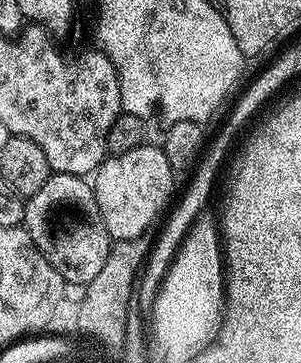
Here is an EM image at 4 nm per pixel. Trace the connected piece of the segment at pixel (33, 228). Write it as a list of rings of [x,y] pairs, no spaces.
[[[53,172],[43,187],[25,200],[24,228],[31,234],[31,242],[59,270],[66,285],[89,280],[97,272],[100,262],[107,258],[111,241],[107,226],[99,214],[93,185],[88,179],[62,172]]]

